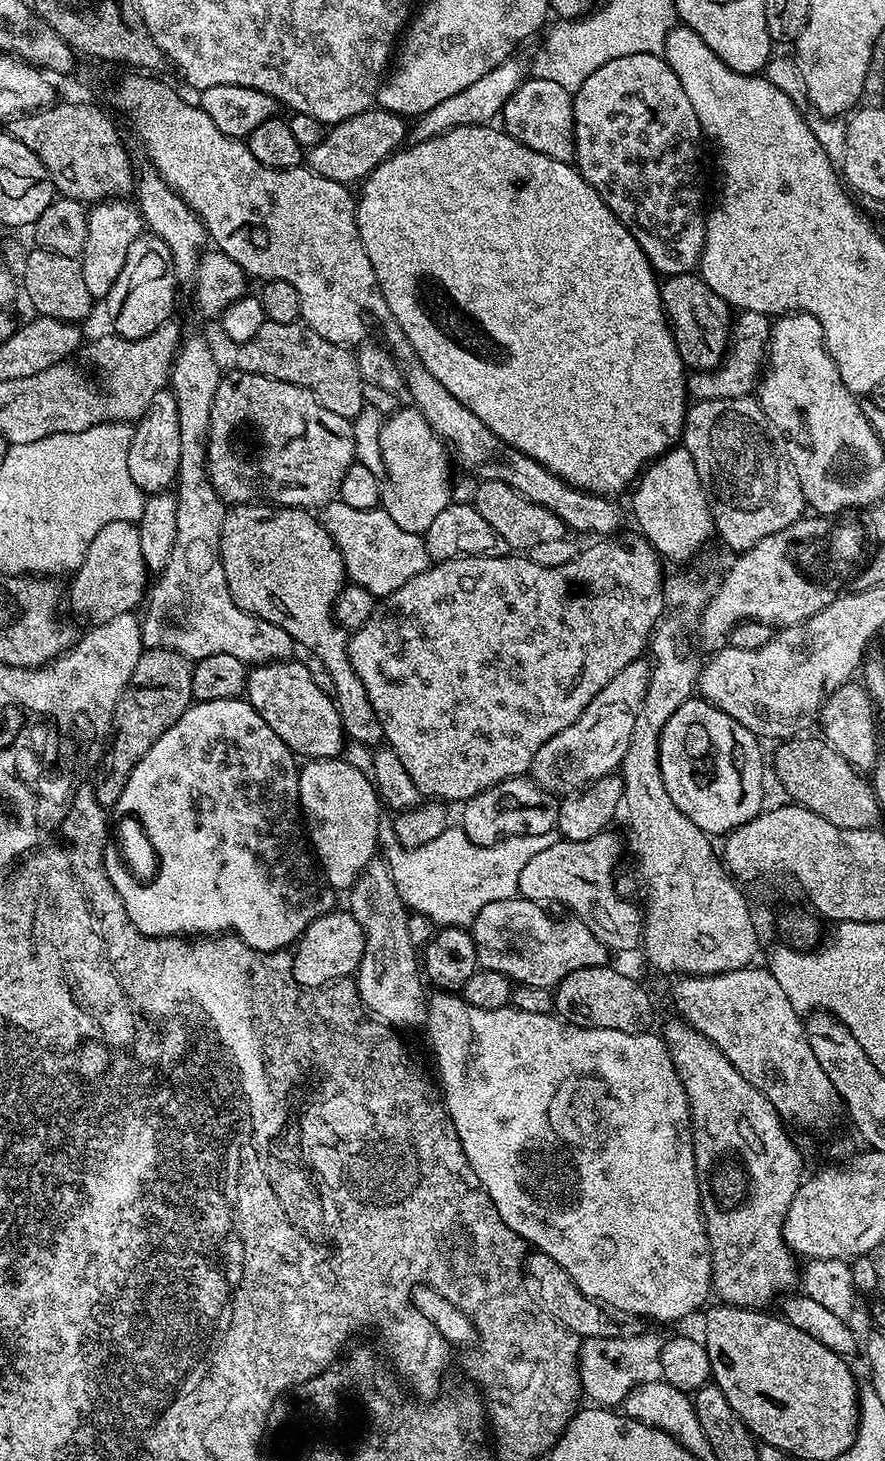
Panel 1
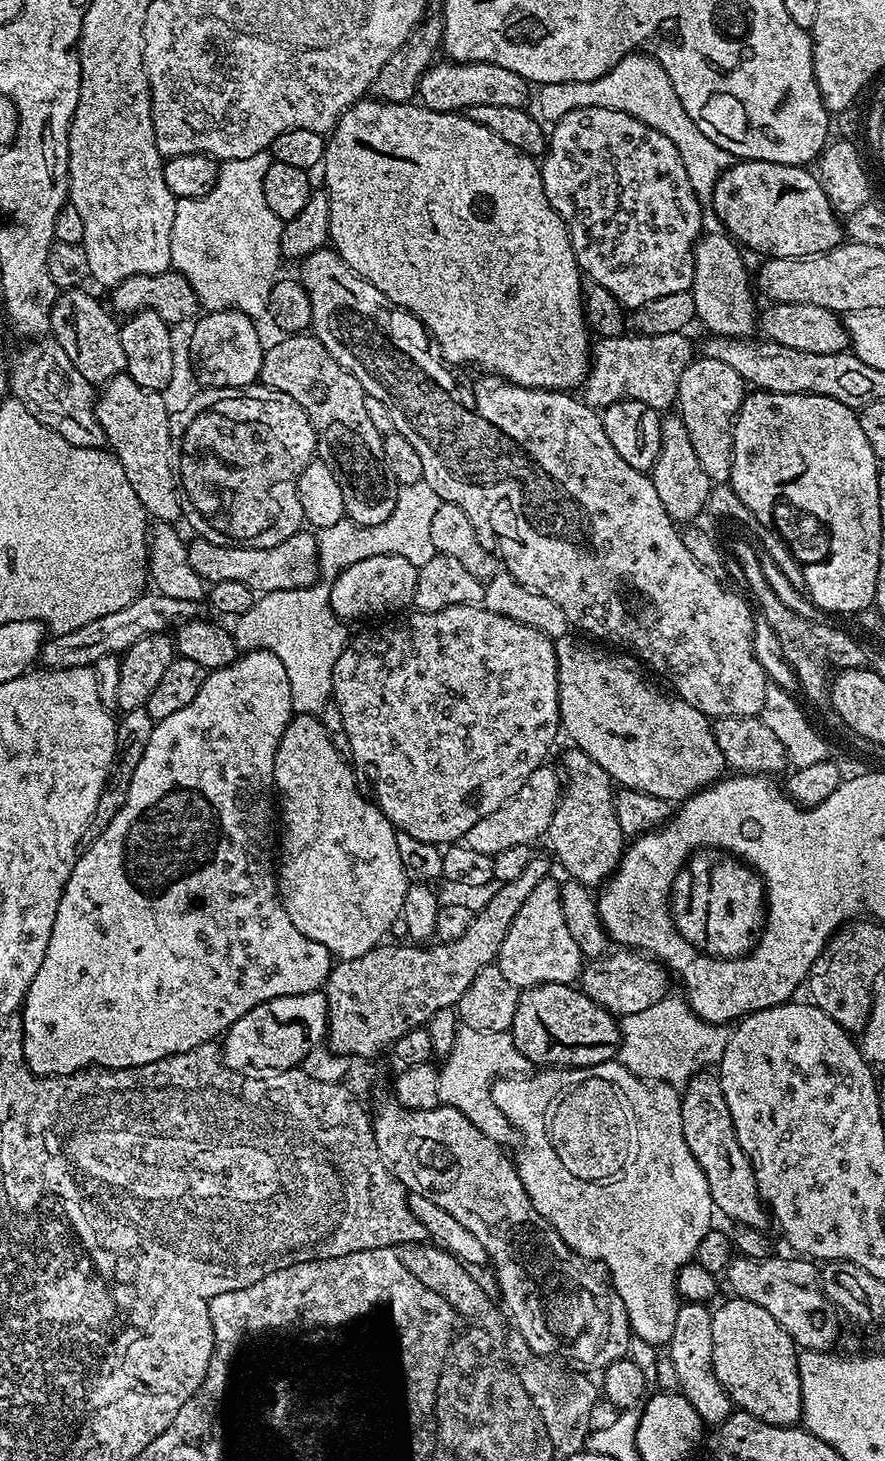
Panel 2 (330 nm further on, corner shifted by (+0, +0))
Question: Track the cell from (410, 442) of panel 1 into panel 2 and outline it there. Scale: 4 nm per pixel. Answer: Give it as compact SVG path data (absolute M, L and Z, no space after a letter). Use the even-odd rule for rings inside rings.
M375 556L362 562L354 562L354 566L344 569L332 583L332 591L328 593L328 602L332 612L341 621L360 620L363 616L380 616L383 612L396 612L399 608L408 608L414 598L414 590L418 586L418 569L401 556Z

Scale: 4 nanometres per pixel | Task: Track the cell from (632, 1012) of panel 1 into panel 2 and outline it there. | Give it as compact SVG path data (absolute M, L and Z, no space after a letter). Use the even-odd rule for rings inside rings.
M539 984L523 989L518 998L518 1010L514 1010L510 1035L529 1065L549 1068L588 1068L591 1064L611 1060L617 1055L621 1038L617 1017L592 1001L579 987L570 984Z

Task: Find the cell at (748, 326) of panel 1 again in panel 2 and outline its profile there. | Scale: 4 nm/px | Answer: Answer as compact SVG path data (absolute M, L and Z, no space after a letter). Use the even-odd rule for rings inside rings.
M683 331L658 336L628 335L606 336L595 341L588 377L582 385L584 403L603 410L619 400L633 400L646 402L646 406L657 410L671 409L678 394L678 378L682 378L682 370L694 359L687 335Z

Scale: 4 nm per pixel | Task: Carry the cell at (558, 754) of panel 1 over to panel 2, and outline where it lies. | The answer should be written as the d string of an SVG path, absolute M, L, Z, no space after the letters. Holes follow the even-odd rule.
M542 766L526 778L522 790L514 794L494 814L486 814L486 818L478 818L470 830L466 830L463 844L470 850L478 850L478 854L486 854L494 857L502 850L510 850L510 846L522 846L523 844L535 845L535 840L545 835L550 826L550 818L554 818L554 810L560 801L562 791L562 776L549 766Z

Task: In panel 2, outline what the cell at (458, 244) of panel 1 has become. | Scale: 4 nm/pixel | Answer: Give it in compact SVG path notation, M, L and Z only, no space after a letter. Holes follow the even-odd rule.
M375 98L356 101L340 116L324 146L323 187L330 202L331 247L344 259L346 266L354 270L366 282L378 286L390 302L413 312L428 329L431 339L438 345L438 352L449 365L477 364L485 373L499 376L523 388L547 388L549 390L576 390L588 377L590 367L590 329L584 318L582 299L582 273L576 265L572 239L568 237L566 222L550 206L544 193L540 164L522 150L510 146L498 134L478 126L467 115L455 112L435 112L416 102L385 104Z

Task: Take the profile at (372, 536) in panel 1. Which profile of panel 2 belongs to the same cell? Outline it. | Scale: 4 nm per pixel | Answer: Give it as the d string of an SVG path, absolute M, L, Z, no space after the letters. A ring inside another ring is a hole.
M301 530L269 548L218 546L214 542L193 539L188 547L188 563L209 585L222 582L242 582L253 594L274 590L309 588L320 575L320 559L316 553L316 537L311 531Z

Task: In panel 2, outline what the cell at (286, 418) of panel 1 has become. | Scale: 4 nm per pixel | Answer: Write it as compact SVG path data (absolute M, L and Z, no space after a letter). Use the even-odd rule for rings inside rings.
M259 382L244 388L205 387L197 396L192 396L185 402L180 413L175 413L171 421L169 450L175 469L183 519L185 521L188 519L189 526L196 531L195 535L199 539L214 542L218 546L269 548L278 546L278 542L286 542L286 538L290 538L305 527L302 502L298 502L298 478L316 456L316 431L310 418L306 418L306 410L302 410L302 406L298 406L298 402L290 398L290 394L282 394L277 388L265 388Z

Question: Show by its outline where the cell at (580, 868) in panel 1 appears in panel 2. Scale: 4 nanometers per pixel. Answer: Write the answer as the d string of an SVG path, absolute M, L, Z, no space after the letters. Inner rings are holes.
M549 878L538 882L538 886L530 890L530 898L526 898L526 902L522 902L522 910L514 914L510 930L506 930L506 942L502 942L500 953L495 958L495 967L502 970L506 982L513 984L517 990L533 988L539 984L575 985L586 964L586 957L578 950L578 942L574 942L574 938L570 938L570 930L566 930L566 920L562 918L560 884L554 880Z

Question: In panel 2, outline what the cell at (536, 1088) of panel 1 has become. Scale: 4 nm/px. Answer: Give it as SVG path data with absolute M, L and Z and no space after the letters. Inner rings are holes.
M616 1058L601 1064L591 1064L588 1068L545 1067L543 1070L533 1072L536 1073L526 1077L525 1080L497 1079L492 1086L494 1106L505 1116L515 1131L516 1128L520 1131L520 1153L514 1156L514 1163L522 1186L529 1195L534 1210L552 1224L566 1248L588 1262L597 1260L608 1271L608 1276L612 1279L611 1291L621 1299L631 1335L635 1339L637 1336L638 1339L645 1340L648 1344L667 1345L678 1307L676 1272L695 1257L702 1238L706 1238L706 1234L714 1228L712 1224L714 1209L706 1176L694 1156L690 1154L690 1146L686 1146L686 1138L682 1134L681 1093L668 1083L651 1084L645 1079L640 1079Z

